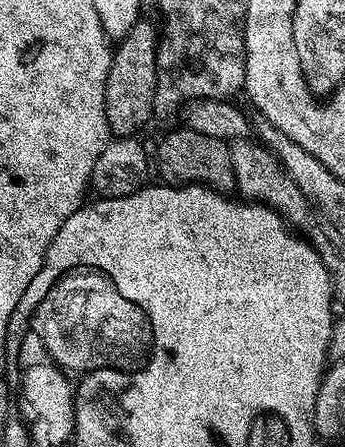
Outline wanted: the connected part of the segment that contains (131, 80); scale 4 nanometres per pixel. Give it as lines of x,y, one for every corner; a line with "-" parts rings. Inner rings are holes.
140,20
137,24
133,24
133,28
129,28
129,32
124,38
118,39
117,45
114,47
111,55
111,67
107,73
107,79
105,80
105,116
107,117
108,131
117,138
129,138
138,135
140,133
138,130
141,129
147,121
152,121
155,113
155,89
157,88
157,56
155,53
159,47
159,31
156,23
154,21
152,22
153,23
147,22
147,20

